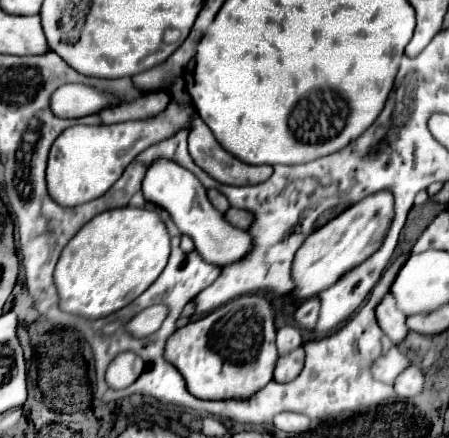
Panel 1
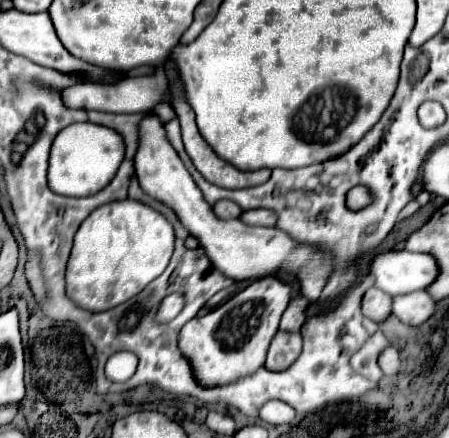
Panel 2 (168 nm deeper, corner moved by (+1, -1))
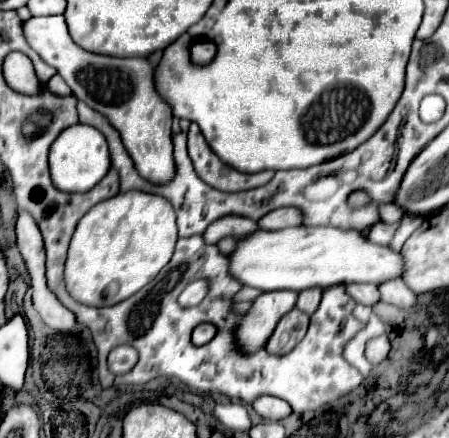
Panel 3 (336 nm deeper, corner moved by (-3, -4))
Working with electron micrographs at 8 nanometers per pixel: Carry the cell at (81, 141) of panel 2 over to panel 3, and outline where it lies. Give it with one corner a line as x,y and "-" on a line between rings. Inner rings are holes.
77,123
69,129
61,131
61,135
53,141
49,151
49,169
53,185
63,193
87,193
91,191
109,171
111,159
105,143
105,135
95,127

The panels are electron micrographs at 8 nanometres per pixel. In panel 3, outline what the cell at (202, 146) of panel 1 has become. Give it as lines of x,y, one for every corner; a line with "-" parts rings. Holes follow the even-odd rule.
191,123
189,133
187,133
189,141
187,141
187,149
189,149
189,157
193,161
193,167
197,171
197,175
211,187
219,189
219,191
227,191
227,193
235,193
235,191
247,191
247,189
255,189
261,187
265,183
269,183
269,179
275,175
275,171
261,171
261,173
237,173
235,169
231,169
229,165
225,165
205,143
205,137
201,135
197,123

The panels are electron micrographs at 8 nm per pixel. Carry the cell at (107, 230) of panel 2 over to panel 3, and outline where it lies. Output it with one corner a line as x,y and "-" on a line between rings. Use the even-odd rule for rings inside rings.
143,191
117,193
79,221
65,263
67,291
83,305
117,305
143,289
171,261
175,243
175,211
167,199

